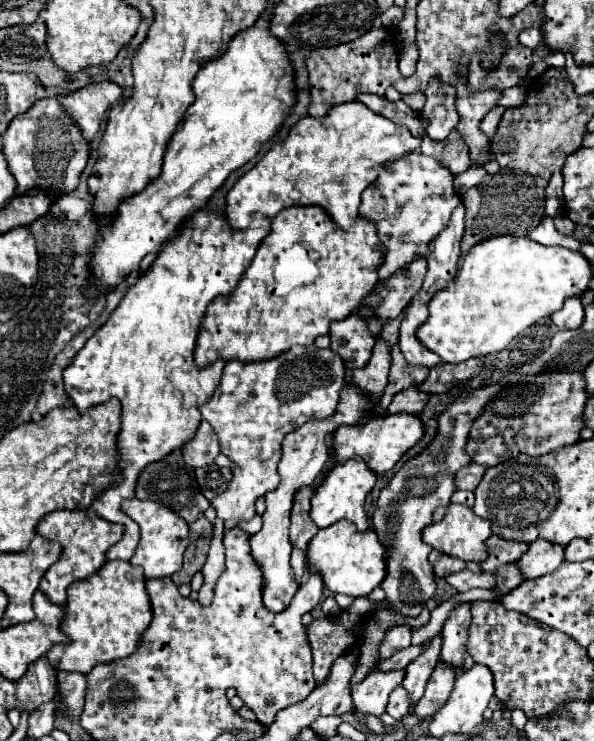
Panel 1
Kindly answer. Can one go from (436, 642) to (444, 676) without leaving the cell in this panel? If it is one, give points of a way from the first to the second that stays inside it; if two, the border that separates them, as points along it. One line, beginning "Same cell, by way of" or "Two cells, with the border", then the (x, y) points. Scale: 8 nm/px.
Two cells, with the border (413, 705), (417, 704), (417, 701), (423, 696), (428, 680), (431, 678), (440, 660)

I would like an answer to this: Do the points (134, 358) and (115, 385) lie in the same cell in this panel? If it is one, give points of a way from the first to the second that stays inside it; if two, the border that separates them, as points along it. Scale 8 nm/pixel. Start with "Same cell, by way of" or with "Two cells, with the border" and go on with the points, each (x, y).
Same cell, by way of (136, 370), (116, 388)

